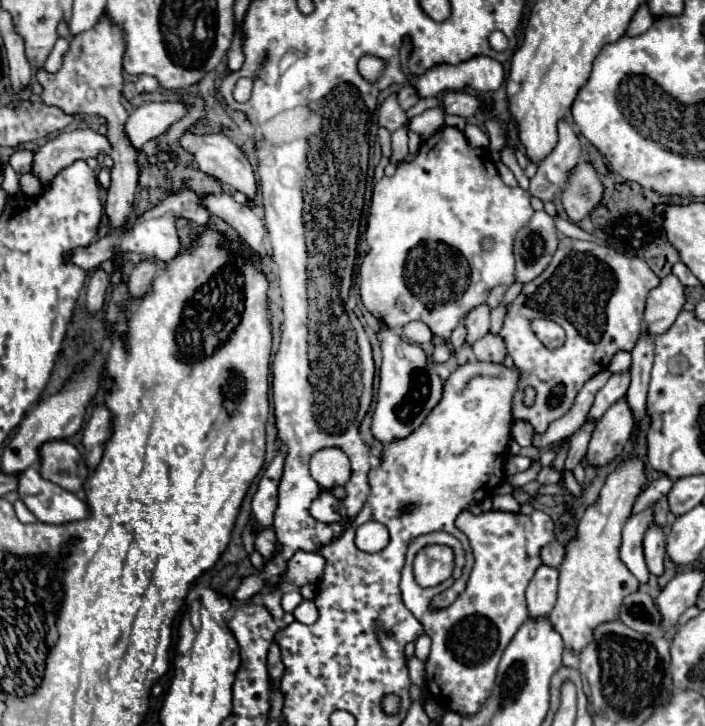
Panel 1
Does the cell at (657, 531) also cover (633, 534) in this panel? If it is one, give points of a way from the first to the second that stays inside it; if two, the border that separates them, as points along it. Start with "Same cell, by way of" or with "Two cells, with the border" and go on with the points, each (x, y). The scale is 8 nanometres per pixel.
Two cells, with the border (652, 577), (650, 575), (649, 569), (647, 568), (647, 563), (644, 557), (643, 538), (645, 532), (647, 531), (647, 528), (654, 521)

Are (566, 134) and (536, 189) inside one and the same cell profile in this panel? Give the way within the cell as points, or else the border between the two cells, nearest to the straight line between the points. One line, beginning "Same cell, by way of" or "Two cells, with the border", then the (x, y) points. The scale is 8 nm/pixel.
Same cell, by way of (555, 157), (539, 174)

